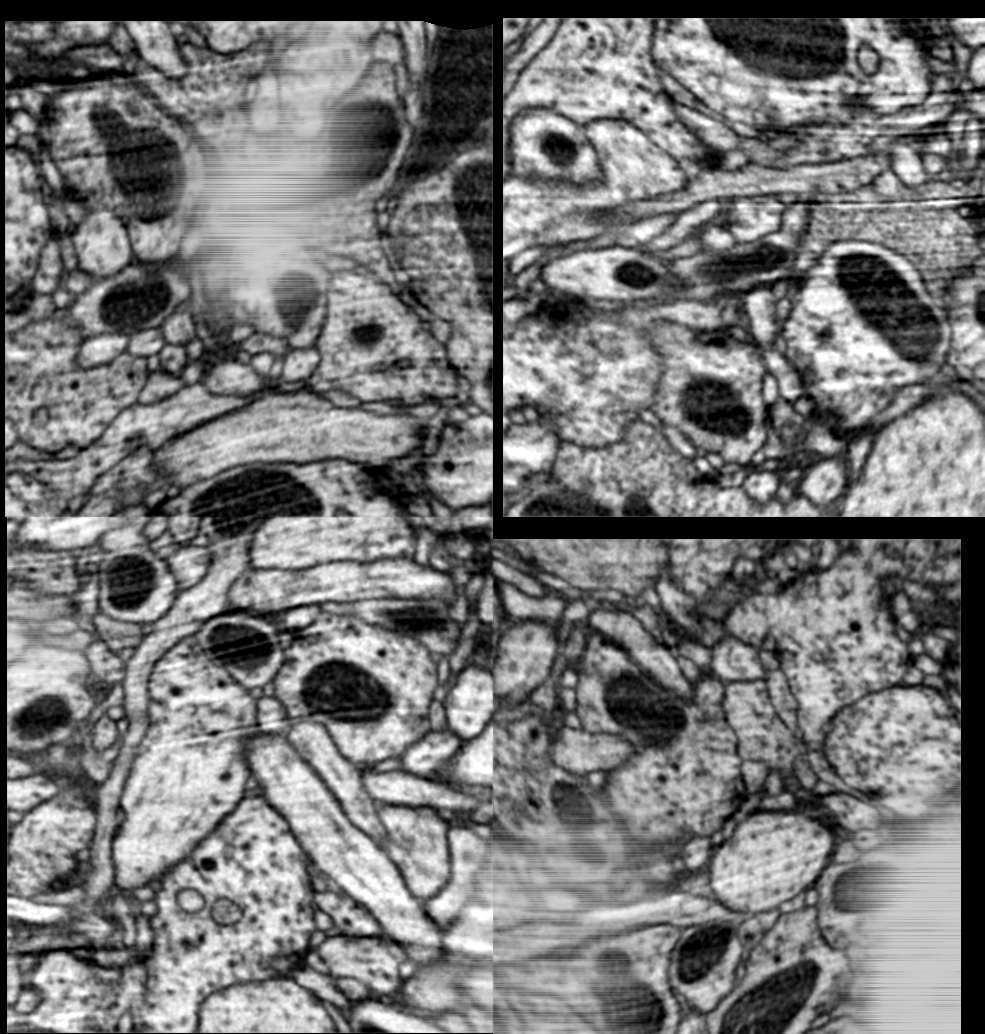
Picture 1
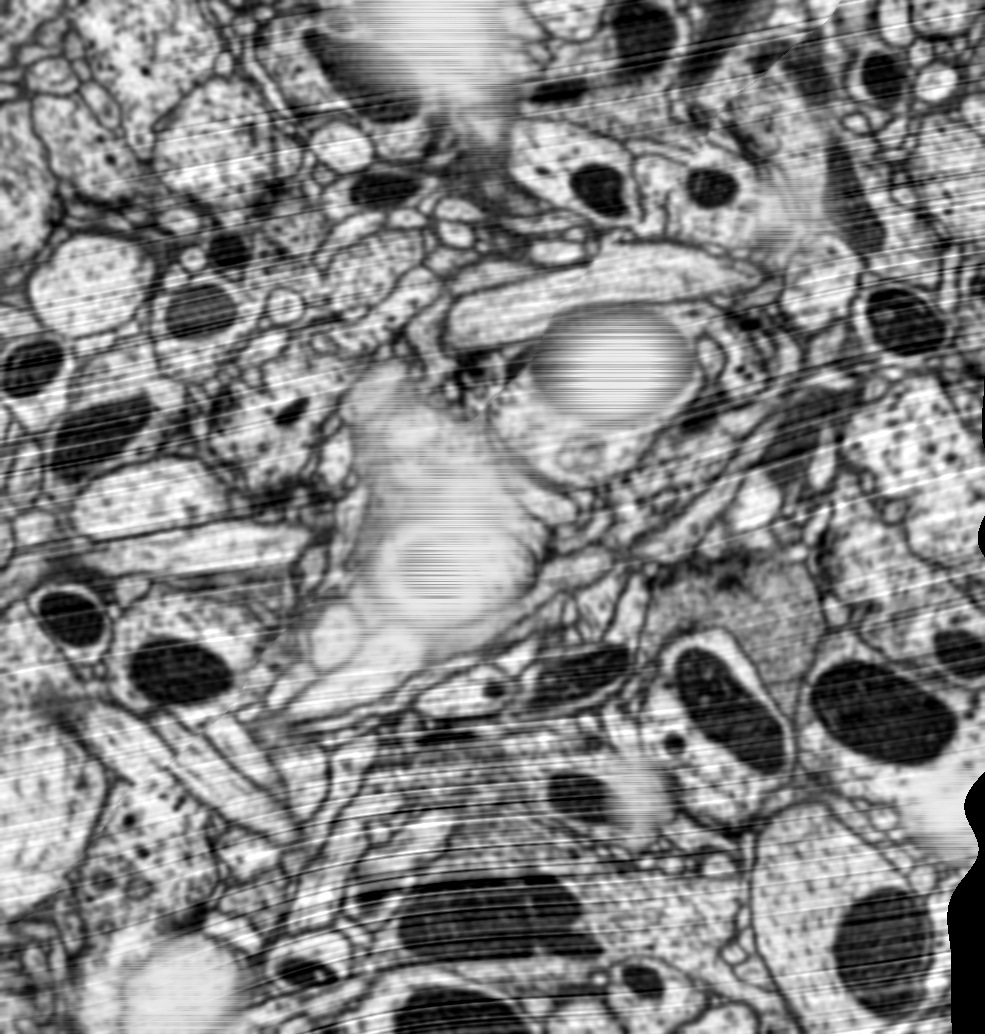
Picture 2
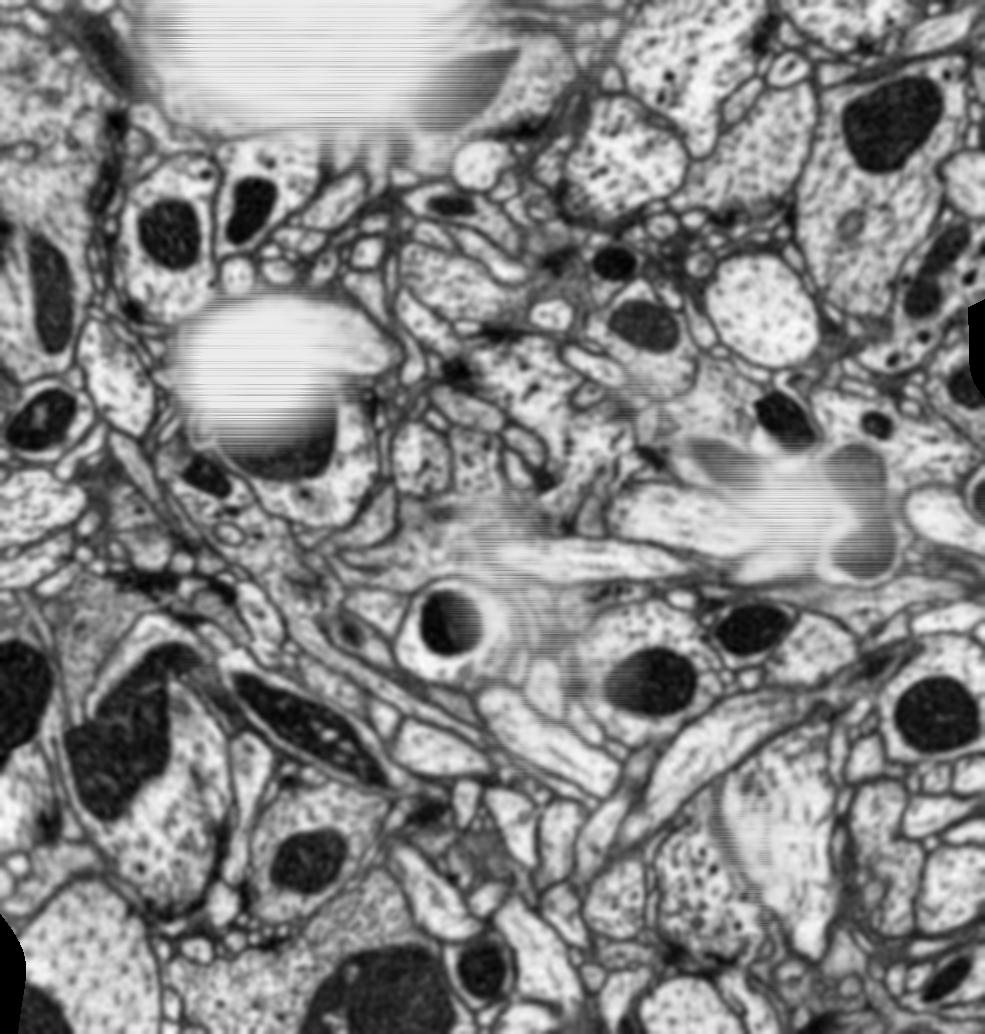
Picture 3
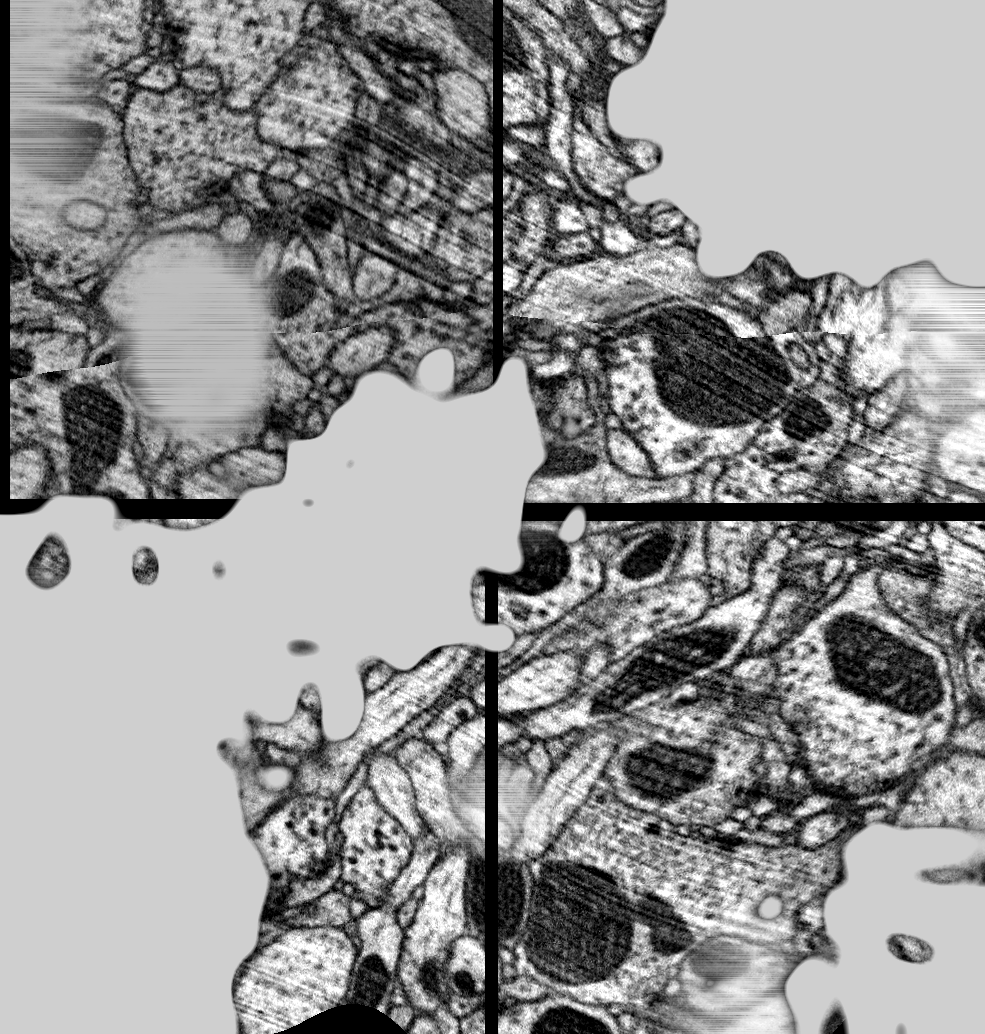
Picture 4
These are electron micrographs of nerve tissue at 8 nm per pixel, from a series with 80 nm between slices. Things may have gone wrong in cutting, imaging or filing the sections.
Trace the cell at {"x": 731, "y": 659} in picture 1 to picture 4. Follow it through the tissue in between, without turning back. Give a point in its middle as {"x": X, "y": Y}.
{"x": 158, "y": 75}

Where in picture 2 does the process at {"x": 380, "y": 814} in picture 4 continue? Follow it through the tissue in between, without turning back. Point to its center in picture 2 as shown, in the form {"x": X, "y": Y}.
{"x": 248, "y": 855}

